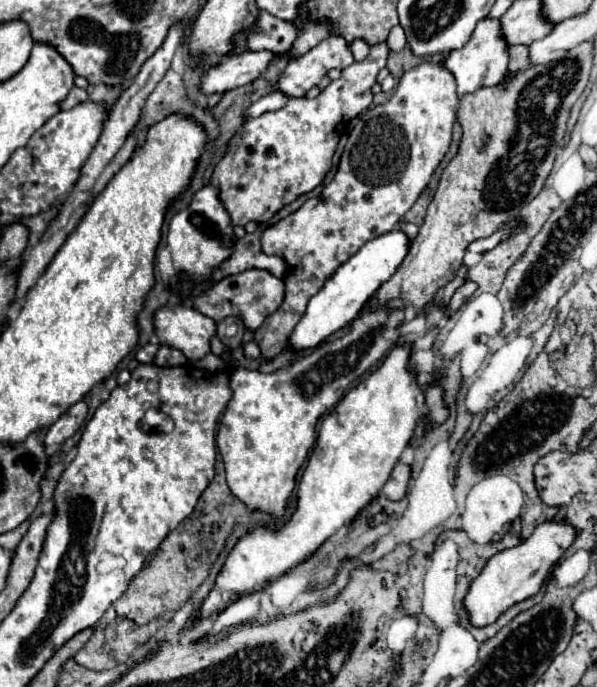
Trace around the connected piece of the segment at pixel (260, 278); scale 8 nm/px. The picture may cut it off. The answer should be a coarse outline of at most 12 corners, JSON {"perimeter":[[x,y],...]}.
{"perimeter":[[264,269],[228,275],[194,301],[220,323],[240,317],[256,331],[284,299]]}

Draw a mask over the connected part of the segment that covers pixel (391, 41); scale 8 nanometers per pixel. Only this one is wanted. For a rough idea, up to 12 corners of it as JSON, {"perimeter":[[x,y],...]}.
{"perimeter":[[400,25],[390,31],[386,43],[392,51],[406,47]]}

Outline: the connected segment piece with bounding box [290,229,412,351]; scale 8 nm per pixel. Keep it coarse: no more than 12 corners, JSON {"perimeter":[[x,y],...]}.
{"perimeter":[[402,229],[370,239],[310,299],[290,349],[354,321],[410,249]]}

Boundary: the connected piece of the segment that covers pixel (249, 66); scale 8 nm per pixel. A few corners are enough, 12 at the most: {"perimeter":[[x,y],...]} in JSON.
{"perimeter":[[244,51],[204,71],[202,93],[226,93],[258,79],[272,51]]}

